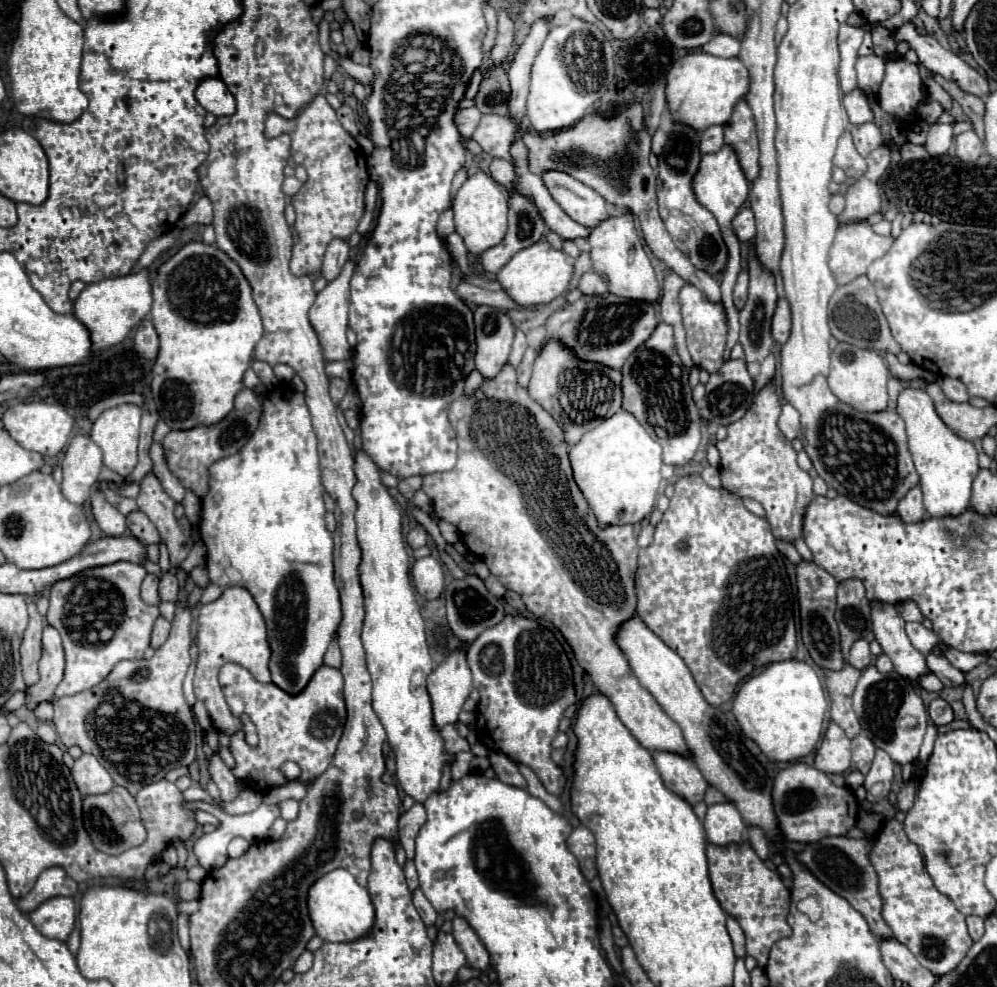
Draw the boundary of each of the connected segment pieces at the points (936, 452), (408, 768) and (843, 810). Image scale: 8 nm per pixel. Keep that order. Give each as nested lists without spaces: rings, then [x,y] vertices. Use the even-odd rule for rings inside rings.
[[[904,388],[898,396],[898,416],[906,422],[908,446],[920,474],[924,506],[930,516],[956,516],[970,508],[972,482],[978,474],[978,452],[966,438],[954,434],[934,410],[934,402],[922,388]]]
[[[356,448],[354,456],[354,472],[356,472],[356,484],[352,490],[352,496],[358,504],[356,508],[356,536],[358,546],[362,548],[362,564],[358,566],[358,572],[362,576],[362,590],[364,590],[364,628],[362,628],[362,644],[368,658],[368,670],[372,674],[372,708],[378,714],[382,726],[386,728],[388,742],[396,754],[396,776],[402,786],[402,790],[412,796],[416,802],[424,802],[432,792],[440,786],[442,776],[442,764],[452,762],[454,758],[448,756],[442,750],[442,738],[438,730],[434,730],[432,722],[432,704],[430,696],[426,692],[426,678],[436,669],[434,660],[430,656],[428,640],[426,640],[426,622],[422,620],[422,600],[411,584],[410,580],[410,556],[407,546],[402,538],[402,521],[400,510],[394,502],[394,498],[388,494],[388,488],[382,484],[380,470],[374,464],[374,460],[366,454],[364,448]]]
[[[804,762],[790,764],[774,778],[772,798],[782,836],[790,842],[808,844],[826,836],[846,836],[846,832],[856,824],[858,800],[854,792],[846,786],[836,786],[824,772]]]

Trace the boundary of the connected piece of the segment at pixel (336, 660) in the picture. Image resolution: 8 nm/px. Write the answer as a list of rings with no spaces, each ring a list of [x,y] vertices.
[[[336,638],[330,642],[328,656],[324,656],[324,666],[340,668],[340,648],[338,648],[338,642],[336,642]]]

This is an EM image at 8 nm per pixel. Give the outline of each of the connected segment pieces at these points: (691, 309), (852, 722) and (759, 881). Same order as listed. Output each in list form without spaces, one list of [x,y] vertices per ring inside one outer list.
[[[686,284],[682,290],[682,320],[686,328],[686,344],[688,352],[694,360],[696,366],[708,370],[708,372],[718,372],[722,366],[722,352],[726,346],[726,314],[724,306],[718,302],[710,302],[694,284]]]
[[[846,664],[840,672],[830,672],[830,670],[826,672],[826,688],[832,702],[830,718],[846,732],[848,738],[860,734],[860,724],[852,710],[852,692],[860,674],[862,672],[852,668],[850,664]]]
[[[750,842],[716,846],[708,844],[708,872],[716,900],[722,910],[734,916],[746,936],[746,954],[756,958],[760,968],[768,962],[768,952],[774,942],[792,934],[792,928],[786,922],[790,906],[790,890],[784,886],[780,876],[766,868],[766,864],[756,856]]]

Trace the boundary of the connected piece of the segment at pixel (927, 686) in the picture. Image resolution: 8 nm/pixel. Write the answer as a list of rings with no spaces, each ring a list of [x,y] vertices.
[[[934,674],[924,676],[924,678],[920,680],[920,686],[922,686],[924,690],[928,690],[928,692],[942,692],[942,690],[944,690],[944,684],[942,684]]]

